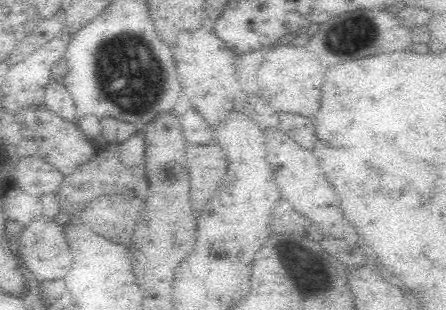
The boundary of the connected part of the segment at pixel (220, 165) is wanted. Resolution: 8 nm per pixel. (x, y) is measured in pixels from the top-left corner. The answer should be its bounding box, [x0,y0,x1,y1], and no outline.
[186,140,226,208]

